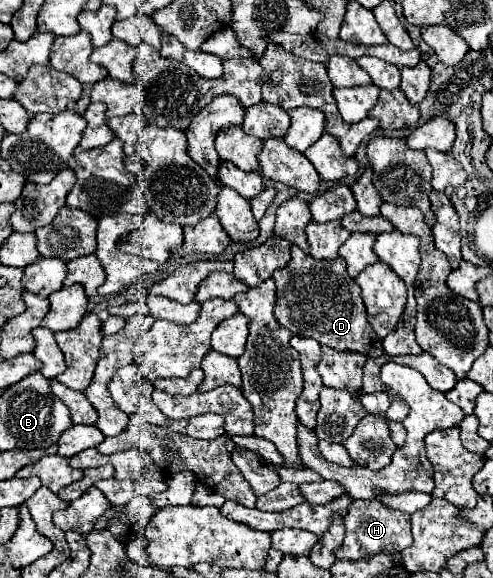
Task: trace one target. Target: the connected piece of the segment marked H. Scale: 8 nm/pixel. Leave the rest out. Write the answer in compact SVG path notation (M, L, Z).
M353 501L349 507L349 513L345 517L345 541L335 551L337 559L361 559L371 557L373 553L393 553L403 551L413 543L411 539L411 521L407 513L395 511L391 507L383 507L379 501Z

